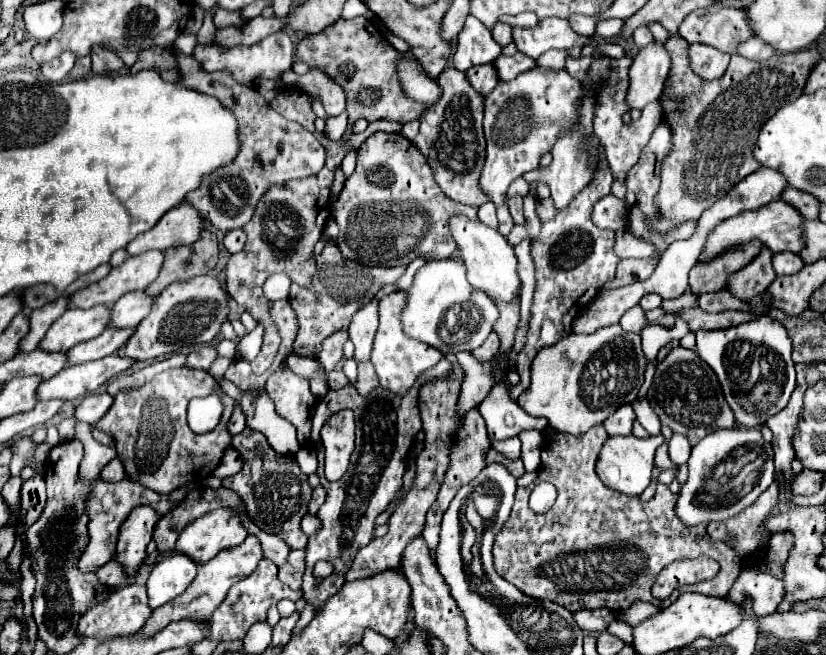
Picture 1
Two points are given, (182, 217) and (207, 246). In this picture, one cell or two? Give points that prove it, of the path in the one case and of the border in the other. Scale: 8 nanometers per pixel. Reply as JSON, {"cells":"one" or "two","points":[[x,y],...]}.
{"cells":"two","points":[[164,252],[170,247],[196,243],[196,241],[201,239],[201,234],[205,231],[205,228]]}

